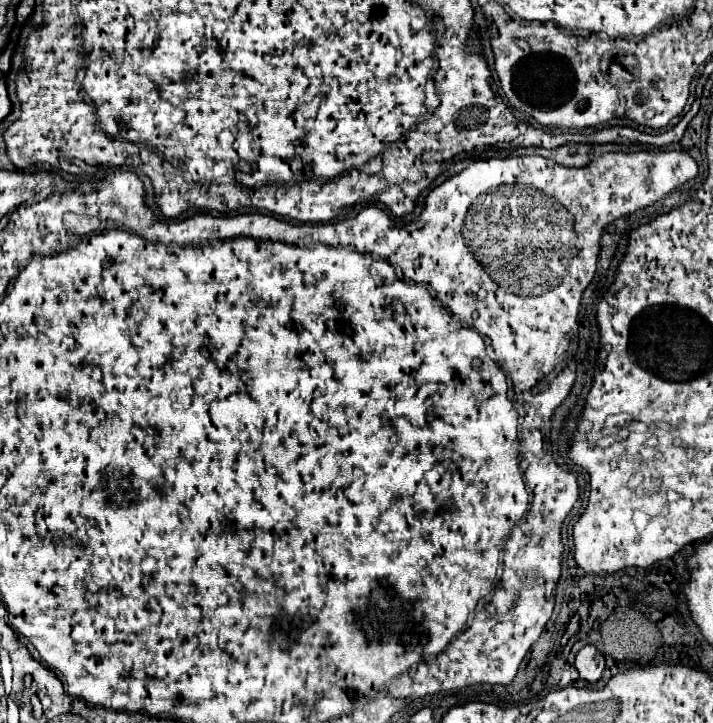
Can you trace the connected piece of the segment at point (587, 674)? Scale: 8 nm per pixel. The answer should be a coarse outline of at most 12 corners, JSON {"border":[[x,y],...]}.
{"border":[[584,646],[574,662],[578,674],[598,682],[604,654],[596,646]]}

